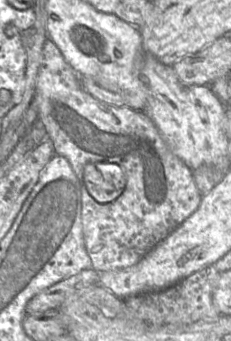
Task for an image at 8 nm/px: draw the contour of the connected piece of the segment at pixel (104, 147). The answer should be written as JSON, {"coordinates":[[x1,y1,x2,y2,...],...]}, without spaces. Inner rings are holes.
{"coordinates":[[49,38,42,49,42,62,35,87,35,109,53,144,55,154,69,161,80,181,84,240,92,268,97,272,136,265,199,208,203,196,197,188,193,171,170,150,154,122,143,111,107,104,90,95,84,89,80,75],[91,161,116,163,125,170,126,187,115,201,101,204,88,192,85,170]]}

